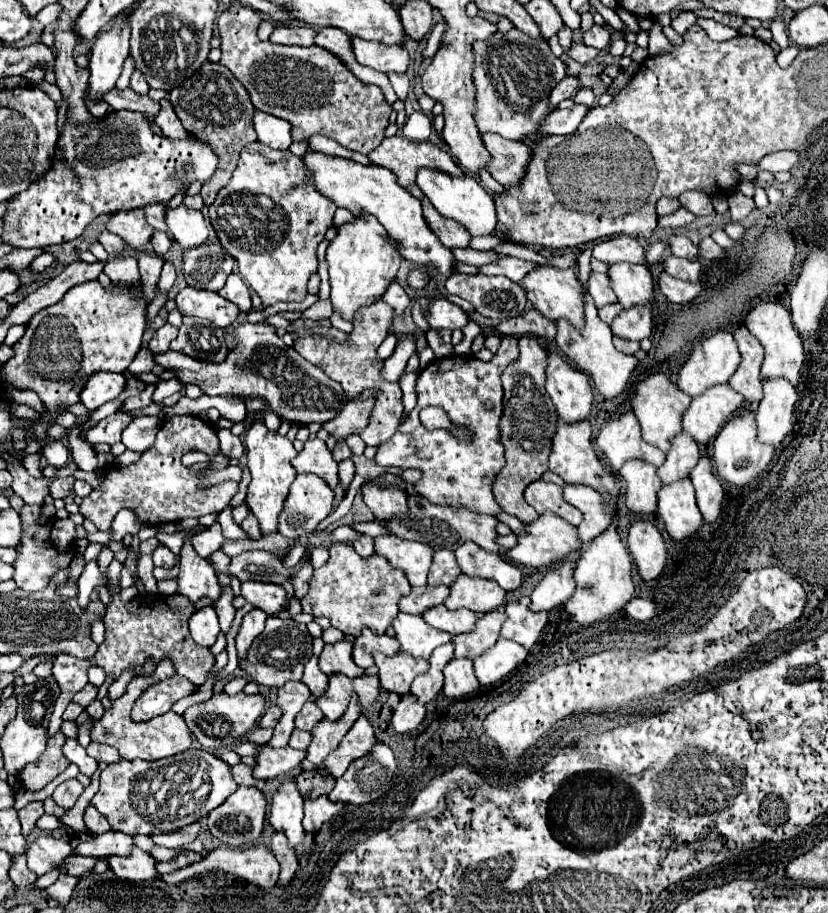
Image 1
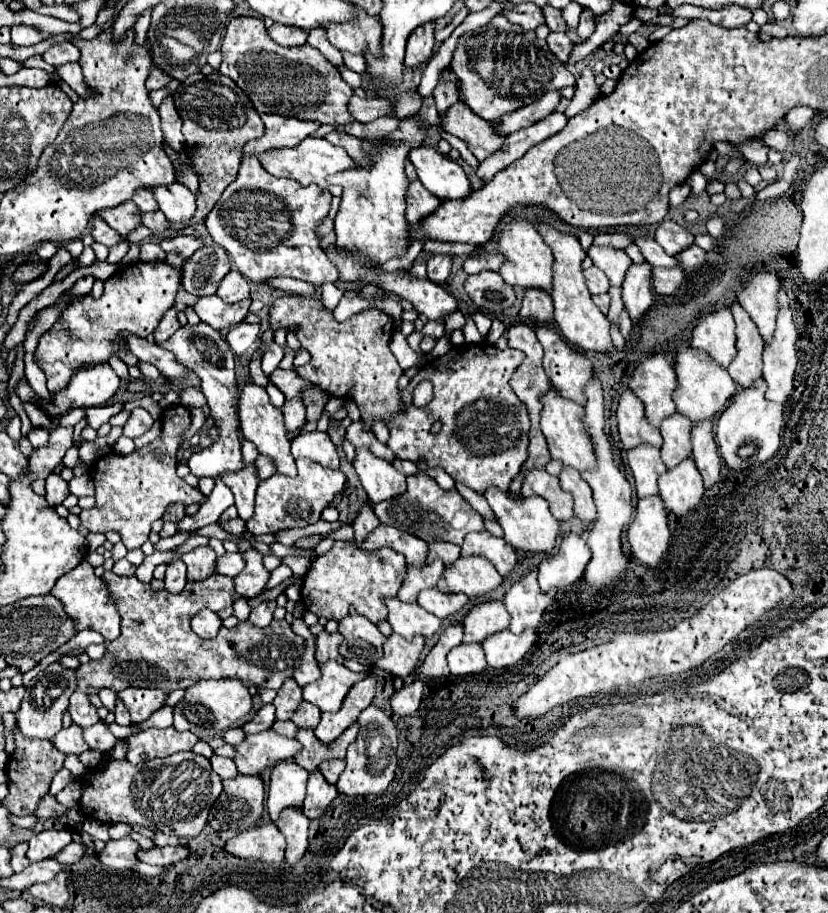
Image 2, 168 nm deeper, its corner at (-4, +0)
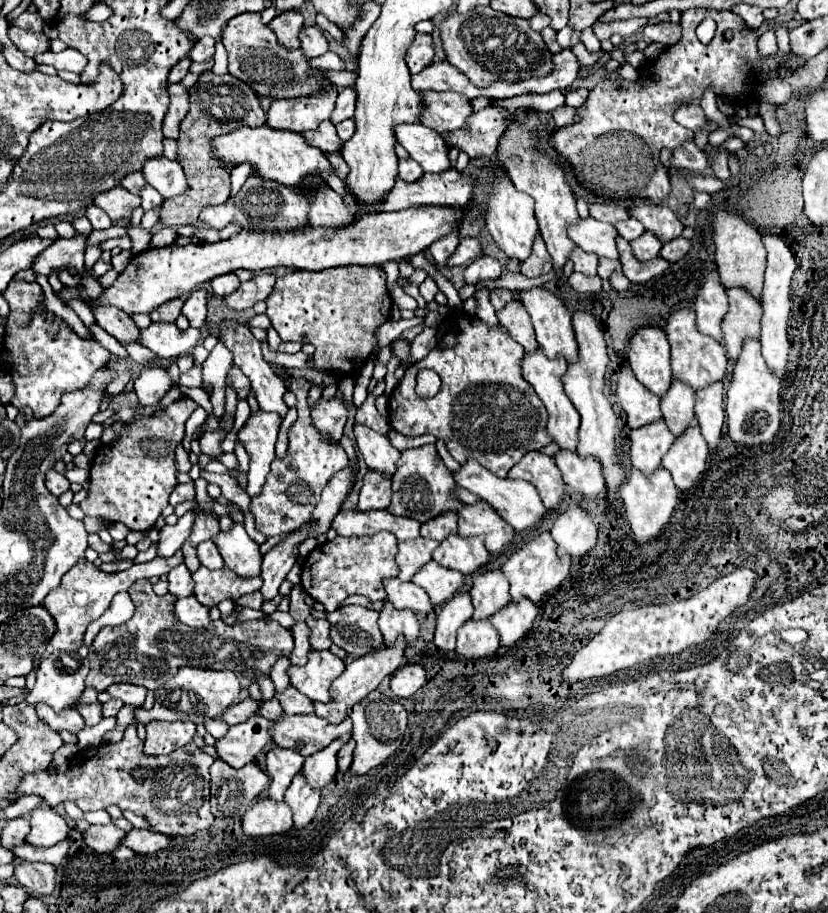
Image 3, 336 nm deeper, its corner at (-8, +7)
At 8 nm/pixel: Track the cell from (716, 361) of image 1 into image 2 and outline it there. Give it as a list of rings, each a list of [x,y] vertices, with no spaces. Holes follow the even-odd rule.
[[[727,307],[701,317],[691,339],[691,347],[703,351],[723,369],[727,369],[729,363],[735,359],[735,343],[735,321]]]

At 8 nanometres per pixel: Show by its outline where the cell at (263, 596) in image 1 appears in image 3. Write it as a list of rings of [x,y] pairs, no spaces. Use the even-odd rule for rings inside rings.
[[[233,522],[229,532],[221,530],[213,540],[227,568],[231,568],[235,574],[243,574],[245,578],[259,576],[263,556],[259,554],[259,544],[245,532],[243,522]]]

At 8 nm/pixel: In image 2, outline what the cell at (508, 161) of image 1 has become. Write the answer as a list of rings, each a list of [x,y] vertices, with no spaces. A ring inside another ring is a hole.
[[[455,103],[447,111],[447,117],[443,117],[441,121],[443,121],[443,129],[463,139],[469,151],[479,161],[485,161],[489,155],[505,147],[505,137],[499,135],[493,129],[493,125],[487,125],[487,121],[483,121],[481,117],[475,117],[475,113],[467,109],[467,105]]]

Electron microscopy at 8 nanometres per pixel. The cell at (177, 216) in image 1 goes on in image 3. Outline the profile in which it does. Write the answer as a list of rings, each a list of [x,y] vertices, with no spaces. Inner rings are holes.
[[[165,156],[149,158],[145,160],[141,172],[147,184],[151,184],[163,198],[173,198],[187,192],[187,178],[175,160],[167,160]]]

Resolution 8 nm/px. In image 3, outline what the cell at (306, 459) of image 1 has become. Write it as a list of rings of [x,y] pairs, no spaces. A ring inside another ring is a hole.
[[[321,396],[319,402],[311,408],[311,418],[317,430],[323,430],[323,434],[331,434],[331,438],[339,442],[343,436],[343,426],[347,422],[347,404],[337,396],[331,400],[325,400]]]

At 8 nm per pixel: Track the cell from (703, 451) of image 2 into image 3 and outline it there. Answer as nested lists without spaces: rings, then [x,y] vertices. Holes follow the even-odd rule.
[[[713,382],[711,386],[697,390],[697,404],[695,416],[701,426],[701,434],[707,442],[719,442],[725,408],[723,408],[723,382]]]

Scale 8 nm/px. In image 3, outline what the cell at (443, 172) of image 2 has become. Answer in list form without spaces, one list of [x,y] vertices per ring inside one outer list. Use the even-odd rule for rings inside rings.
[[[401,124],[393,128],[393,134],[425,172],[443,172],[449,168],[449,150],[439,132],[423,124]]]

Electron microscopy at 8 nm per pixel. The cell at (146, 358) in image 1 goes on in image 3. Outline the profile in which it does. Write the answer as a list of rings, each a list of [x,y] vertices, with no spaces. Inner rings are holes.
[[[56,293],[57,297],[64,302],[67,306],[69,306],[75,313],[79,316],[79,318],[83,321],[86,326],[90,326],[91,324],[96,324],[94,316],[90,311],[89,307],[80,300],[73,300],[69,302],[65,302],[59,295]]]

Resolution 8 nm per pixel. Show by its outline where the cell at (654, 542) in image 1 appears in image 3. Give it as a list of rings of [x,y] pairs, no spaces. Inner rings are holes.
[[[637,468],[629,470],[627,480],[619,486],[619,496],[625,504],[625,514],[631,524],[631,530],[639,542],[647,542],[661,534],[663,526],[669,522],[678,504],[678,489],[673,478],[665,468],[657,468],[653,474],[645,476]]]

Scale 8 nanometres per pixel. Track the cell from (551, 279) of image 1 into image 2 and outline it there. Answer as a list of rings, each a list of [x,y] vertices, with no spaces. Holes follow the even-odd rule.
[[[509,221],[501,239],[499,239],[499,253],[507,257],[507,265],[499,271],[501,277],[513,287],[523,287],[523,289],[541,289],[545,293],[553,291],[553,263],[555,257],[551,249],[543,243],[541,235],[527,223],[527,221]]]

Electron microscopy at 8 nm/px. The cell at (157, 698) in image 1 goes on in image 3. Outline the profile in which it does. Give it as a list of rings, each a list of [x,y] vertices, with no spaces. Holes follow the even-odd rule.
[[[113,684],[107,688],[107,692],[113,698],[117,698],[129,706],[141,706],[147,696],[147,690],[143,690],[143,686],[135,686],[135,684]]]

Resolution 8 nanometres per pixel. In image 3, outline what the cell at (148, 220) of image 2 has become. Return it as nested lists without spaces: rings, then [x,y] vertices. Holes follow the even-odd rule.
[[[143,186],[141,188],[141,192],[139,192],[139,196],[141,196],[141,200],[143,200],[143,210],[147,212],[147,210],[151,210],[151,208],[155,208],[157,204],[161,204],[163,202],[163,198],[157,194],[157,190],[155,188],[151,188],[151,186]]]

